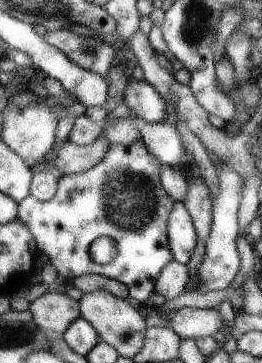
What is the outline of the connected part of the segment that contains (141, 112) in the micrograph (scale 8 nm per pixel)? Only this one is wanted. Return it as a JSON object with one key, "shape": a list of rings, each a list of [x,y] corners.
{"shape":[[[128,77],[127,86],[123,91],[123,101],[138,116],[147,122],[159,122],[165,119],[166,102],[146,80]]]}

